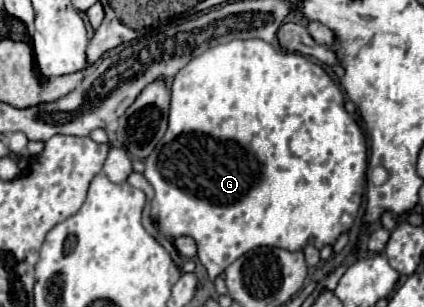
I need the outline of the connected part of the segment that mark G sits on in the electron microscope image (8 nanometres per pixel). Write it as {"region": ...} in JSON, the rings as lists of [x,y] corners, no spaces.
{"region":[[[250,38],[250,40],[232,40],[228,44],[208,48],[200,56],[192,58],[174,76],[174,84],[170,88],[168,130],[162,142],[158,144],[158,148],[154,148],[154,152],[144,160],[144,164],[146,164],[144,176],[154,188],[154,200],[150,202],[150,206],[152,206],[152,214],[158,218],[158,230],[170,238],[192,236],[198,244],[198,258],[206,266],[210,278],[214,280],[236,258],[244,256],[246,252],[258,246],[278,246],[294,252],[294,250],[304,250],[308,244],[314,244],[316,248],[322,248],[324,244],[334,244],[342,232],[350,230],[350,226],[358,216],[362,196],[364,196],[364,186],[366,186],[368,150],[366,150],[366,140],[360,126],[344,110],[344,96],[338,84],[332,82],[332,78],[326,74],[326,70],[320,64],[312,62],[304,54],[284,52],[264,40]]]}

